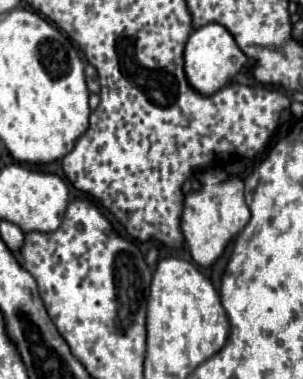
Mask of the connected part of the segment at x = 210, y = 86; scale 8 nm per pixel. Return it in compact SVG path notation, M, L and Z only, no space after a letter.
M208 23L194 29L184 49L184 71L188 83L202 95L212 95L218 89L222 89L246 63L248 57L236 45L232 33L220 23Z

